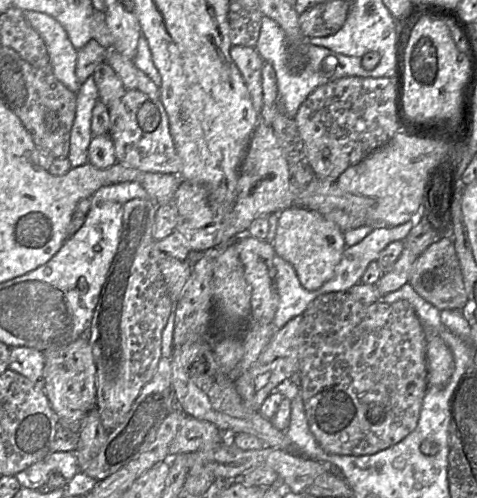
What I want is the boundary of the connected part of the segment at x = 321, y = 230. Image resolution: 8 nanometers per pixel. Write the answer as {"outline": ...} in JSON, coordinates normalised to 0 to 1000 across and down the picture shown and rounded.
{"outline":[[[623,416],[587,428],[579,472],[568,490],[579,514],[616,536],[629,568],[646,584],[669,580],[698,558],[725,498],[721,466],[700,446],[660,424]]]}

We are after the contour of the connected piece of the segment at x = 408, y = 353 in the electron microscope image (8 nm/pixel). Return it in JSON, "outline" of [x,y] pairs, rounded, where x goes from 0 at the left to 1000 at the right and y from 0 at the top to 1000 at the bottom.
{"outline":[[[694,586],[679,592],[673,592],[662,602],[658,602],[648,618],[637,627],[637,643],[639,643],[639,671],[650,677],[650,691],[642,703],[642,715],[633,723],[633,735],[629,739],[629,757],[631,757],[631,789],[633,801],[637,807],[637,819],[642,825],[642,835],[646,841],[646,849],[650,855],[650,863],[660,876],[662,886],[673,896],[673,900],[690,912],[698,914],[736,914],[736,916],[763,916],[763,914],[782,914],[797,906],[818,900],[820,896],[836,890],[847,880],[851,880],[860,869],[864,869],[878,845],[881,825],[885,819],[887,801],[891,797],[893,785],[897,781],[895,767],[895,729],[893,729],[893,671],[891,657],[878,639],[874,637],[866,614],[853,606],[851,602],[836,602],[826,608],[809,608],[801,602],[778,608],[763,610],[753,604],[746,604],[738,598],[736,590],[730,586]]]}

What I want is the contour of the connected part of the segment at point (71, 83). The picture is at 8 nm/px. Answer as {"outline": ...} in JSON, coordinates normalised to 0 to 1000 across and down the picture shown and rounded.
{"outline":[[[71,22],[52,26],[63,50],[96,90],[115,155],[161,191],[170,173],[157,149],[161,100],[153,94],[136,58],[99,28]]]}

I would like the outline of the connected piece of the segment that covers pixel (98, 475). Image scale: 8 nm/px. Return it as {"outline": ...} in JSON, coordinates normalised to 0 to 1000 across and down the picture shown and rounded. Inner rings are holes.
{"outline":[[[340,715],[319,763],[296,783],[258,845],[224,869],[205,914],[174,948],[210,966],[252,944],[325,884],[335,853],[361,823],[365,823],[365,805],[358,721]]]}

